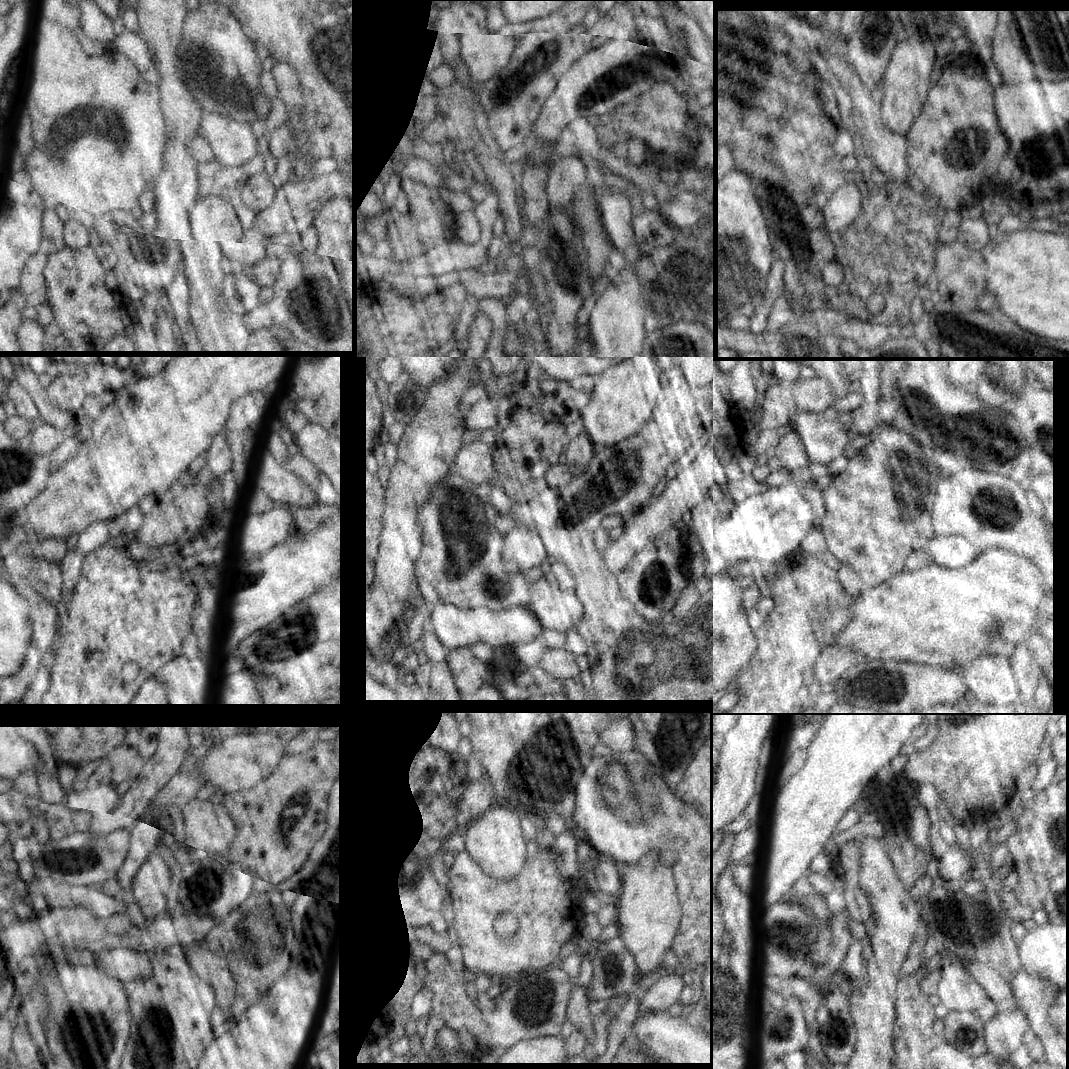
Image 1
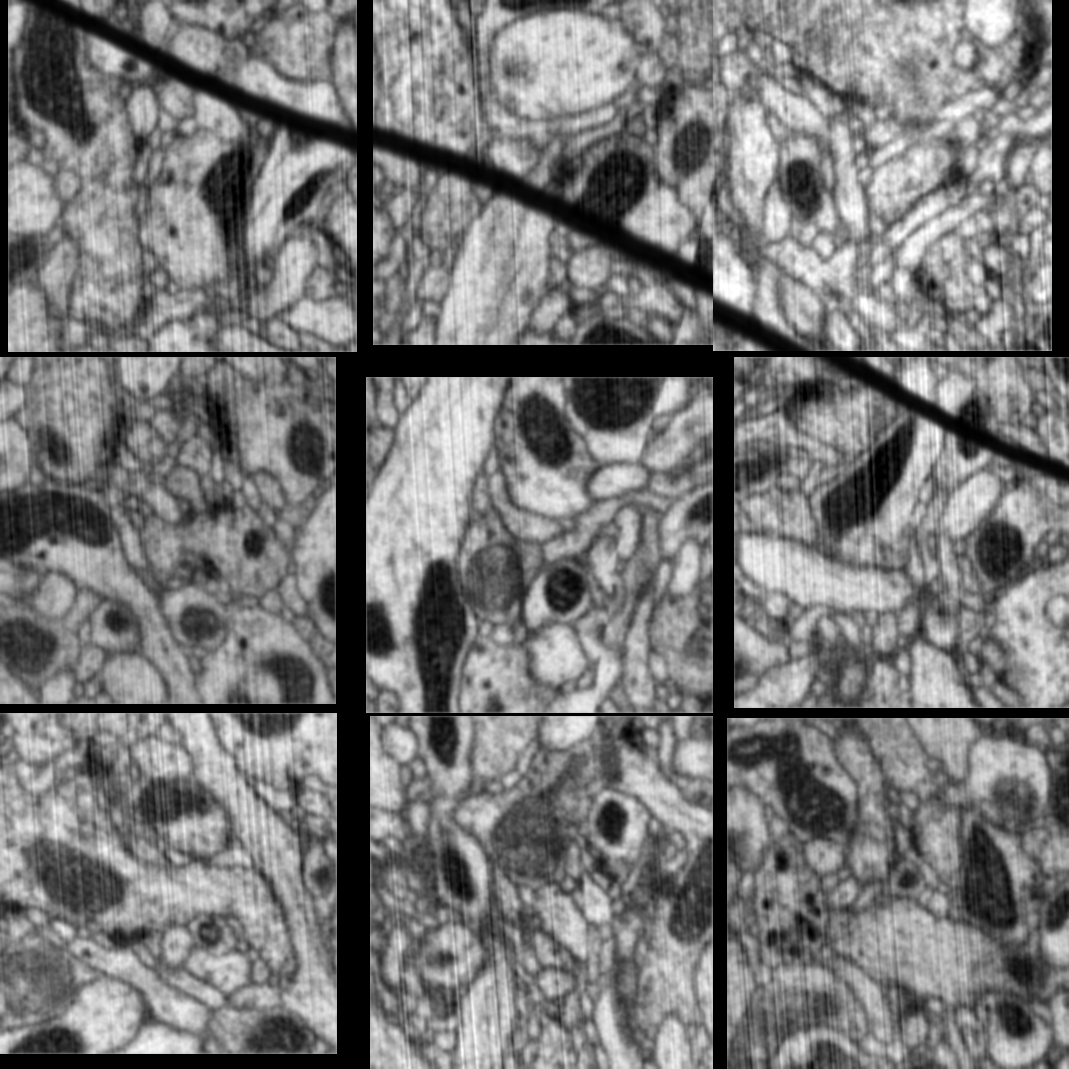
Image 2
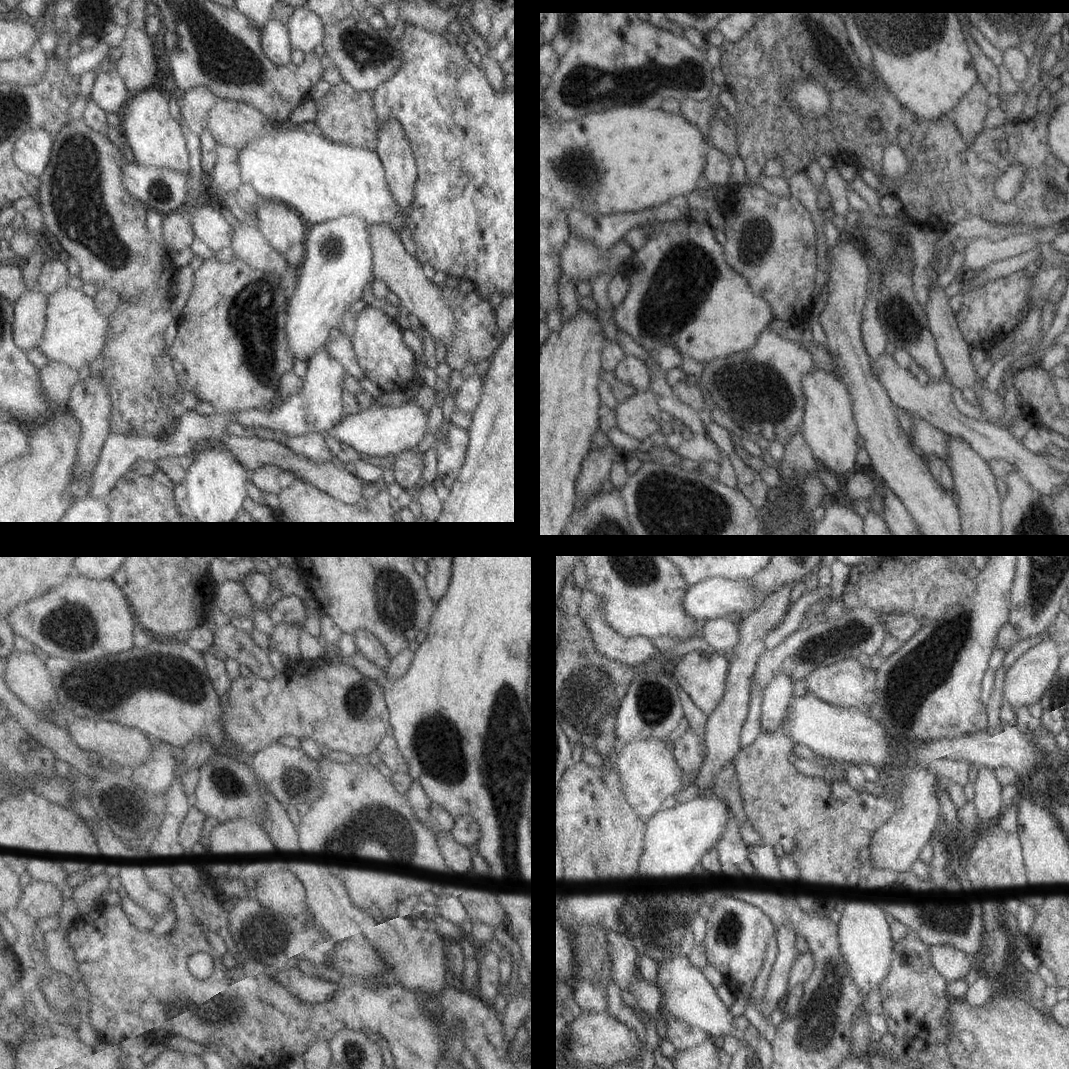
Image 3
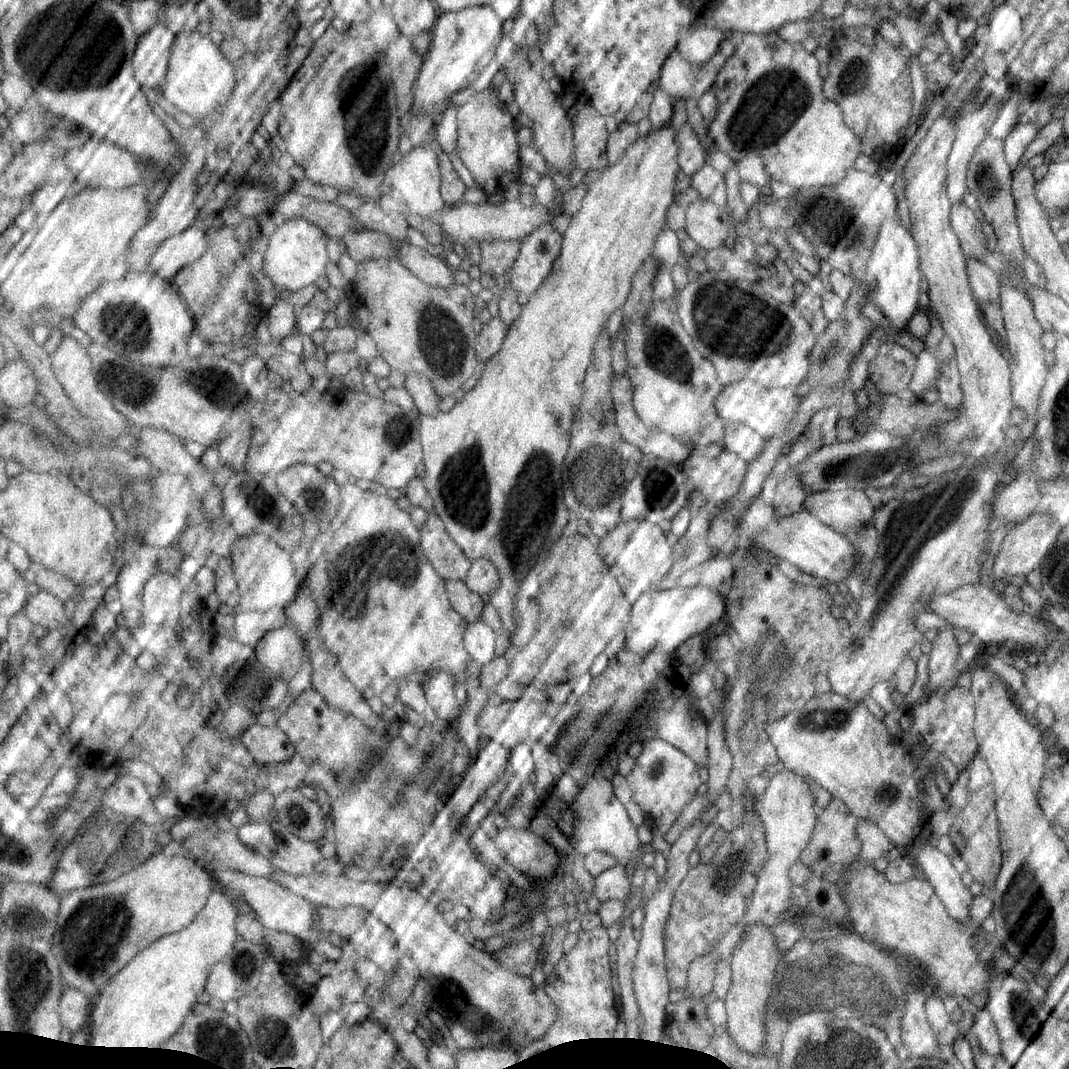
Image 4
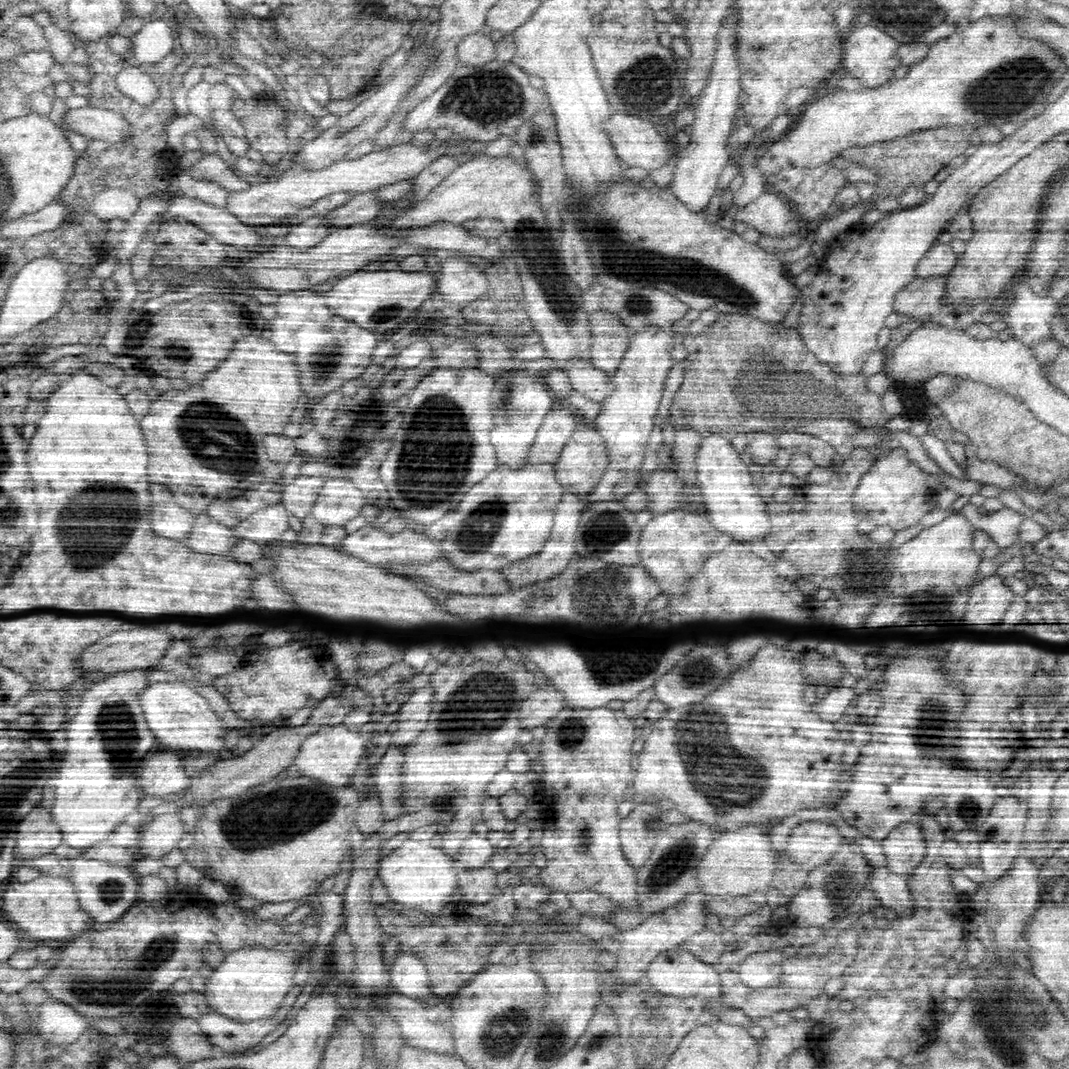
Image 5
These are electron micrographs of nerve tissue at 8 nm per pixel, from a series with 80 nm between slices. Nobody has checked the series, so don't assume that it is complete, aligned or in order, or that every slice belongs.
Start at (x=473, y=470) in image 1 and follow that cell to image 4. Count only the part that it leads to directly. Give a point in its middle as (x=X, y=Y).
(x=874, y=845)

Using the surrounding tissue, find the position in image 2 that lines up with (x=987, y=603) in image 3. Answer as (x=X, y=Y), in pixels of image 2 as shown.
(x=920, y=435)

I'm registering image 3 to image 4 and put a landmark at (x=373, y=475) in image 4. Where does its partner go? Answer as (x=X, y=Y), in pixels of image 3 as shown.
(x=343, y=744)

